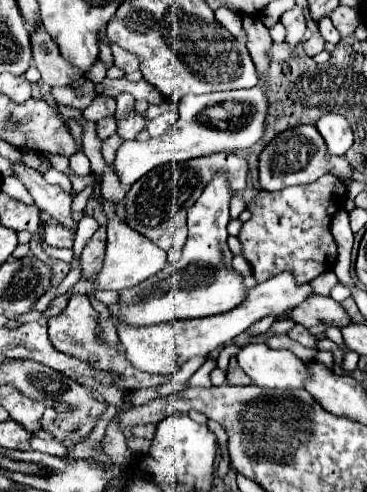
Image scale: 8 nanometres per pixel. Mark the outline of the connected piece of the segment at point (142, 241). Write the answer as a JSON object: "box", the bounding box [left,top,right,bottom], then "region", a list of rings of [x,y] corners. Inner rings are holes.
{"box":[42,201,168,319],"region":[[[104,201],[104,211],[110,221],[108,221],[108,247],[106,247],[106,259],[104,259],[102,269],[92,279],[80,279],[68,293],[54,297],[42,313],[46,319],[56,317],[60,311],[64,311],[70,295],[90,295],[94,291],[124,291],[124,289],[130,289],[130,287],[146,281],[148,277],[154,277],[158,271],[162,271],[166,267],[166,263],[168,263],[166,251],[160,249],[150,239],[146,239],[144,235],[138,235],[138,231],[130,229],[126,223],[118,221],[118,217],[114,215],[112,201]]]}

